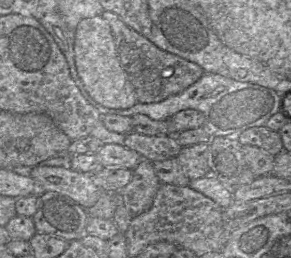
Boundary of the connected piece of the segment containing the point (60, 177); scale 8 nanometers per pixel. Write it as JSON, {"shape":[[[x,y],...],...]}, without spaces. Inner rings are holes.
{"shape":[[[37,165],[30,169],[38,191],[52,191],[68,197],[84,209],[93,206],[103,190],[91,174],[83,174],[64,166]]]}

